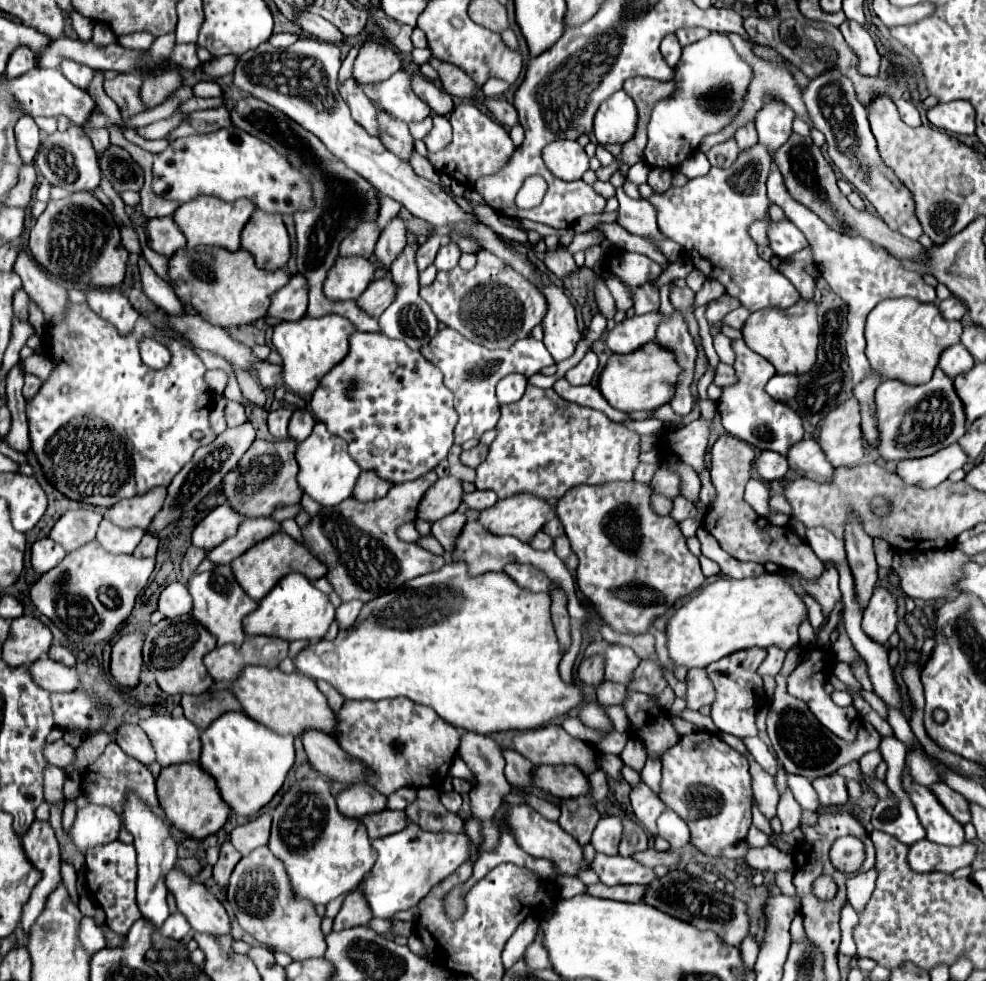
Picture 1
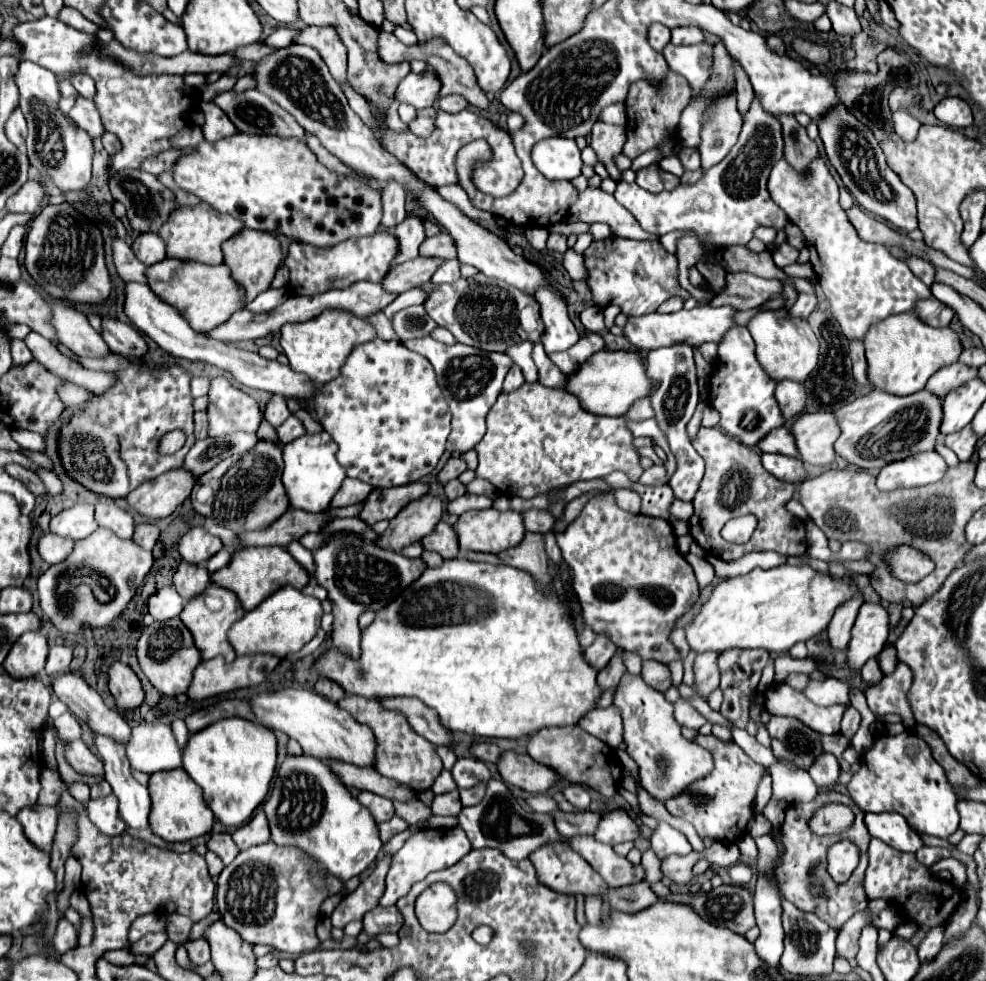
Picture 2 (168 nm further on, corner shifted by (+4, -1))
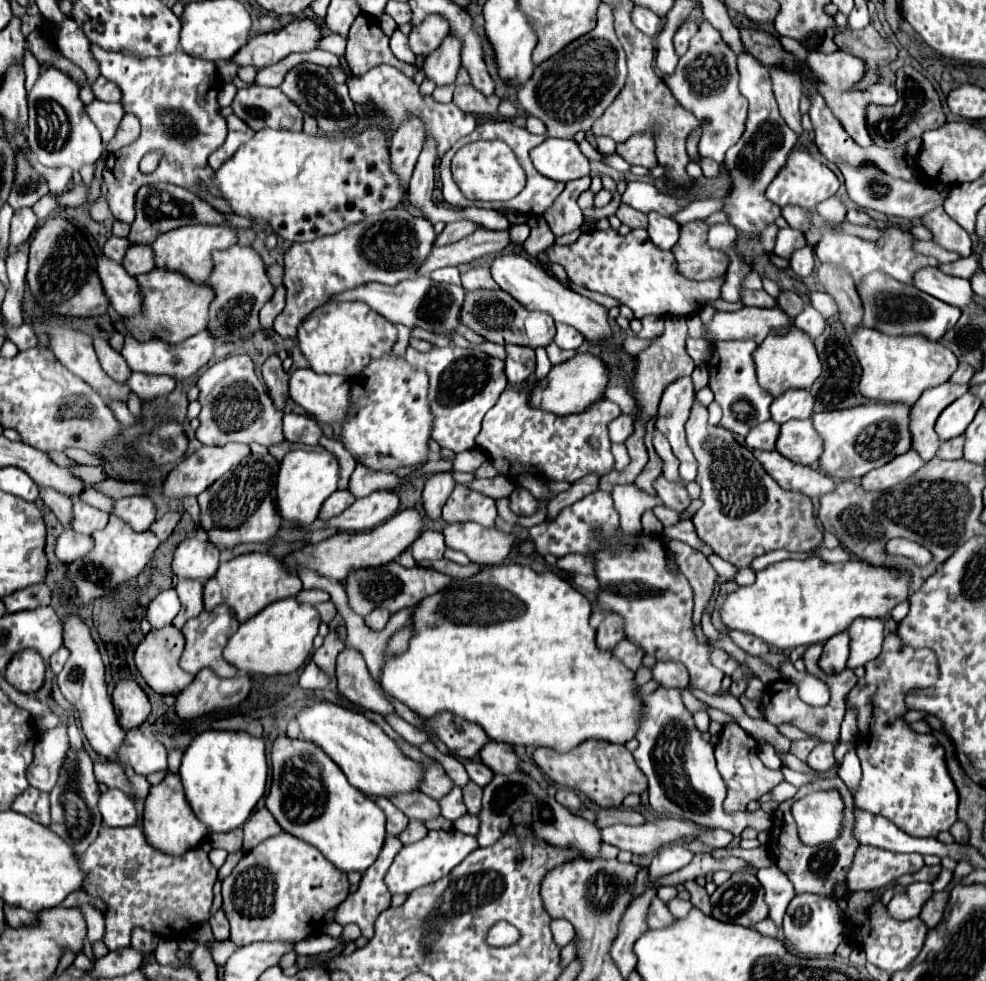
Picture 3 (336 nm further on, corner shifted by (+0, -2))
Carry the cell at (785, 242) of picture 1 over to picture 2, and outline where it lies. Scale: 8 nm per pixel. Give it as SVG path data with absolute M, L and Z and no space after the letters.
M784 241L784 243L772 253L772 257L774 257L774 263L776 263L778 267L786 267L786 265L796 263L796 259L798 259L798 249L794 249L792 245L788 245L788 241Z

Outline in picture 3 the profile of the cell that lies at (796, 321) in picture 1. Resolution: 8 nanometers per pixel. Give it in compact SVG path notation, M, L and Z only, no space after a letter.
M794 326L784 336L772 334L768 336L754 352L754 362L758 370L758 384L770 392L774 398L782 396L786 390L794 388L810 388L814 380L820 376L820 360L814 348L814 342L804 334L802 330L796 330Z

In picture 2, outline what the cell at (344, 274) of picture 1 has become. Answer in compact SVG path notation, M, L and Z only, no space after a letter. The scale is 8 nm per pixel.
M384 231L374 233L374 237L362 237L360 241L342 241L332 249L312 247L294 241L284 259L286 267L290 269L288 291L292 291L292 295L318 295L330 289L346 289L358 281L378 283L380 277L388 273L394 255L396 255L396 237Z

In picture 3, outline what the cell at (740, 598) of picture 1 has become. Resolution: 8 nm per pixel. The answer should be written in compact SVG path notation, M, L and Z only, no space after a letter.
M806 558L806 560L782 560L770 564L768 568L756 572L756 582L752 586L740 586L736 592L728 594L722 604L722 620L730 630L750 632L770 646L776 648L796 648L796 646L810 646L810 644L824 644L828 638L844 632L854 618L884 618L892 612L894 606L910 598L912 576L908 572L892 570L886 566L870 566L864 560L850 558L848 562L830 564L820 558Z

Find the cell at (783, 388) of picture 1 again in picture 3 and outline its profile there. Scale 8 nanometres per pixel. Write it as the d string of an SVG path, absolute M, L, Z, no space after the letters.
M788 390L780 398L776 398L770 406L770 416L776 424L784 424L792 418L804 420L812 416L814 398L808 390Z

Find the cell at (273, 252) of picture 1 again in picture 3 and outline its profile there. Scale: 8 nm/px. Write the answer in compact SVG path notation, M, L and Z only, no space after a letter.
M234 244L228 250L212 252L212 264L214 268L206 280L206 284L214 290L214 300L210 304L208 332L216 340L216 346L234 344L252 338L262 328L258 320L258 312L274 294L274 286L266 278L266 270L260 254L254 248Z

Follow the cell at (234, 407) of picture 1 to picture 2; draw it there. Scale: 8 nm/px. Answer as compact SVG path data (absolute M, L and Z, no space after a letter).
M216 377L212 381L210 389L210 405L208 405L208 417L210 417L210 435L220 437L234 431L250 431L254 433L262 421L262 413L256 405L256 401L244 393L236 393L234 387L222 379Z

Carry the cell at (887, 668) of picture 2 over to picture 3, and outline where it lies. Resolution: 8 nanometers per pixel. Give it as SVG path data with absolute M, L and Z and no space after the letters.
M890 632L884 638L880 656L864 668L864 678L846 694L846 706L856 710L856 754L864 772L854 804L888 818L912 836L936 838L938 832L948 830L956 822L958 792L948 774L942 744L930 734L914 732L904 720L908 692L938 684L936 654L930 648L912 648L896 632Z

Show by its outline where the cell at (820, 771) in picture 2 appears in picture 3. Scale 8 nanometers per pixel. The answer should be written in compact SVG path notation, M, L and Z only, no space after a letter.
M818 742L812 754L808 756L808 766L812 766L814 770L828 770L834 766L834 762L836 762L834 744L826 744L826 742Z

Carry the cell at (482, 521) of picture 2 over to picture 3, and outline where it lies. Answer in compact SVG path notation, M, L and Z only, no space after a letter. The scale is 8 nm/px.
M476 522L450 524L442 534L450 550L464 552L478 566L502 564L514 546L512 534L502 534L498 528L484 528Z

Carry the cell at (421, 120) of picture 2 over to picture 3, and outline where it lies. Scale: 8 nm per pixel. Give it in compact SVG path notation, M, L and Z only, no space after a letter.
M446 84L446 86L436 86L432 96L438 102L452 102L452 92L454 92L454 84Z

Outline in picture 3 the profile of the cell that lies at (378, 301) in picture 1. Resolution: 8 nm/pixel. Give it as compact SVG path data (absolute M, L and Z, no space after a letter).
M510 228L506 230L476 230L468 238L462 238L448 246L436 246L432 254L422 264L420 272L422 276L428 276L436 268L444 266L458 266L464 262L472 262L476 258L482 258L484 254L496 254L502 252L510 244Z

